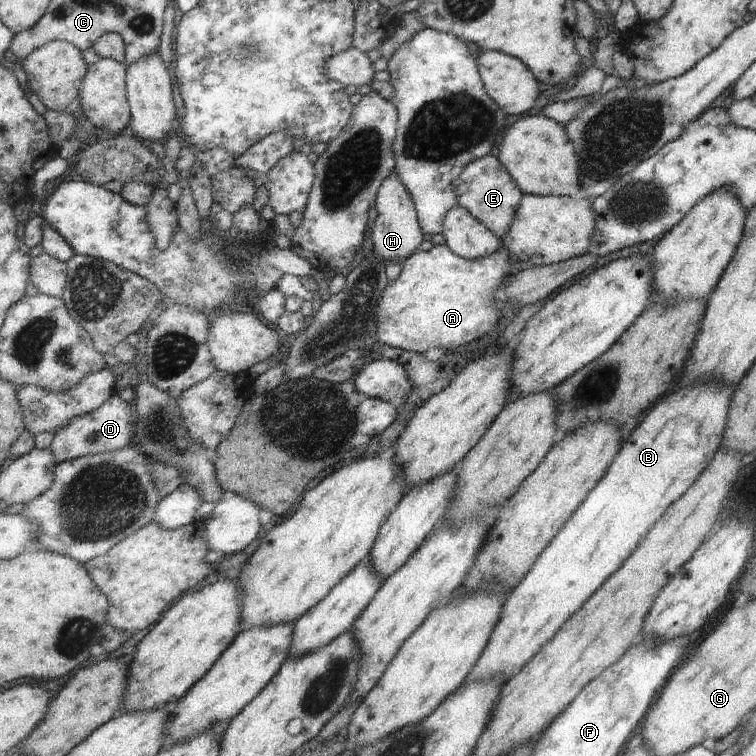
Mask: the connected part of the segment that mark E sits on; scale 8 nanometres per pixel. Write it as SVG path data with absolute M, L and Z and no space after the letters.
M487 155L475 159L457 179L455 188L459 204L463 208L468 209L473 216L488 225L501 239L509 234L516 220L517 210L521 206L521 199L524 198L524 192L497 157Z

